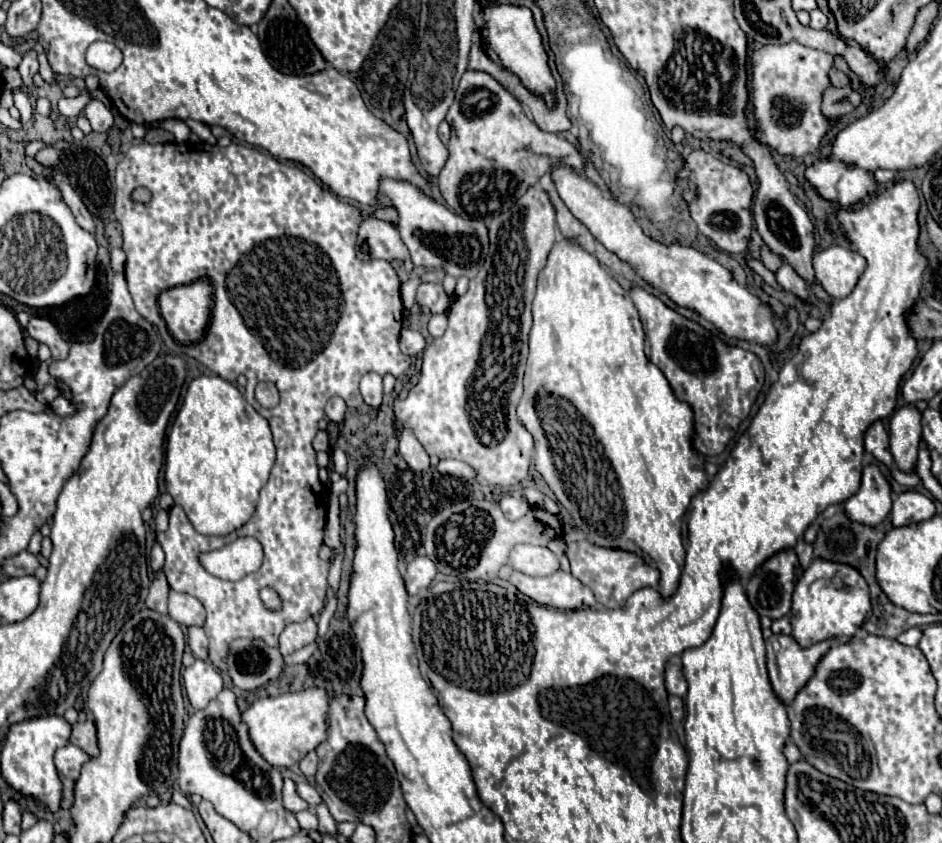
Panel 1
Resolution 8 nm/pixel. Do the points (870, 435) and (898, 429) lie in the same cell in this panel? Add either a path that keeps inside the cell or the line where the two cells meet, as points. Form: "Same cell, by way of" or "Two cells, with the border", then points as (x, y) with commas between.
Two cells, with the border (886, 422), (888, 433), (890, 435), (889, 448), (891, 454), (893, 455), (894, 463)

